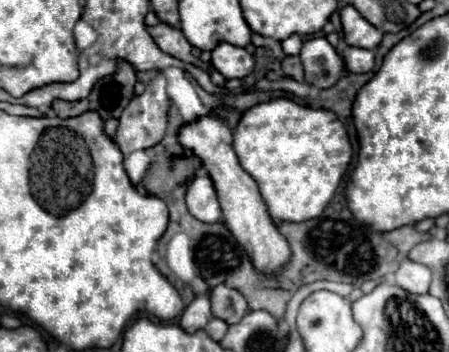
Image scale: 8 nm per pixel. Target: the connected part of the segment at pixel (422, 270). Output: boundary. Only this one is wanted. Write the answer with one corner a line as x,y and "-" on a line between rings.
404,259
396,271
396,285
408,293
428,293
432,273
426,265

